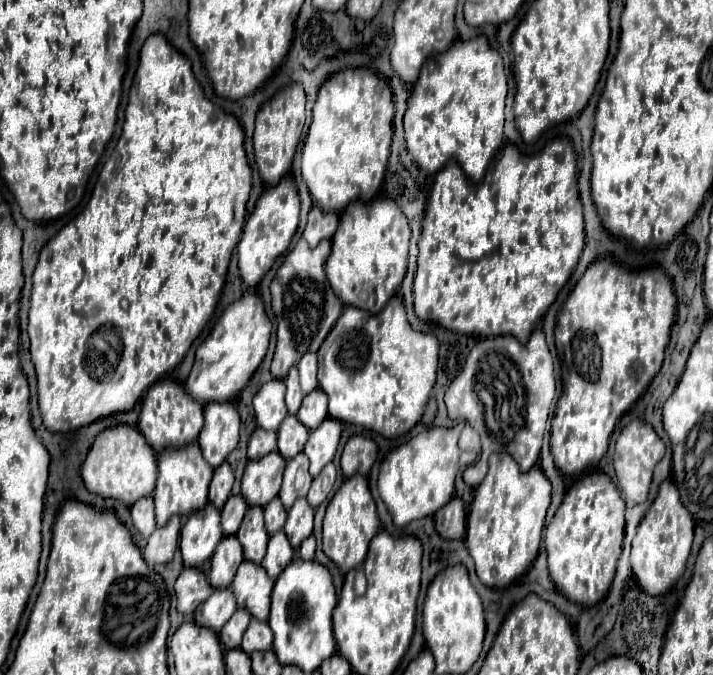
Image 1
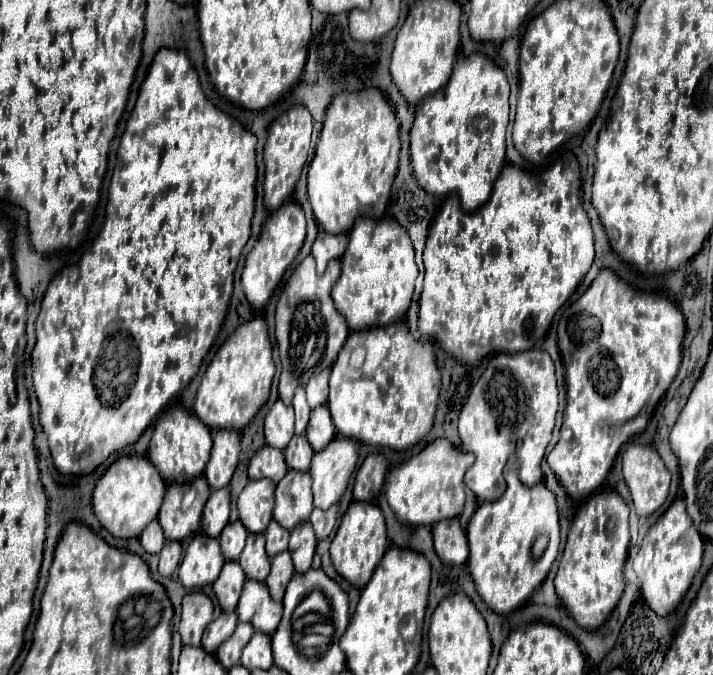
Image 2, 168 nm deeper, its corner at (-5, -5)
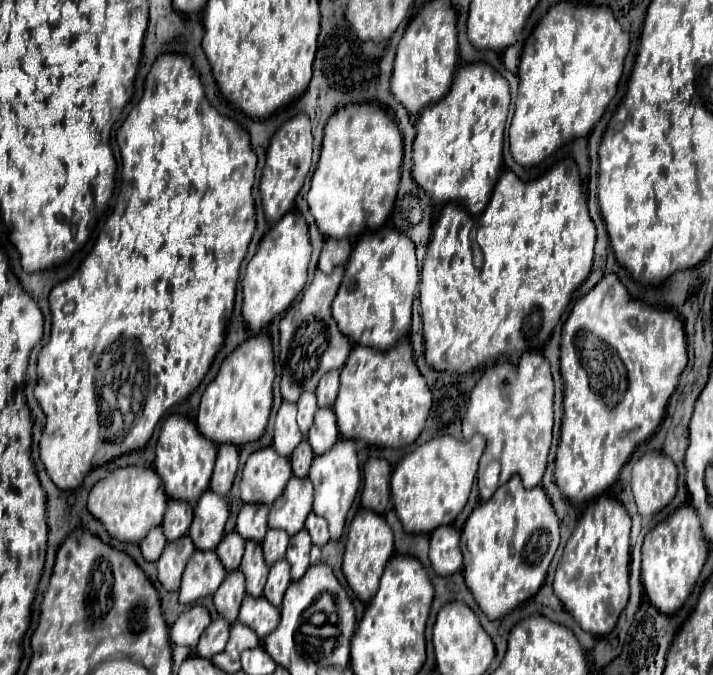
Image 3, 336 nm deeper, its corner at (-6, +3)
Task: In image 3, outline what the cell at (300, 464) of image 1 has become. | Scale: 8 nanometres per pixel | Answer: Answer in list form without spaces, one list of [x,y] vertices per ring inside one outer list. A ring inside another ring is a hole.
[[[292,477],[286,485],[286,491],[270,507],[268,525],[272,529],[282,529],[288,535],[298,533],[304,527],[308,513],[312,511],[312,497],[312,483],[308,479]]]

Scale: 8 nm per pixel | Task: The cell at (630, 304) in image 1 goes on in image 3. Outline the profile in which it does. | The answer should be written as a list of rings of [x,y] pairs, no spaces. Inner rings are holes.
[[[604,275],[602,281],[574,305],[564,323],[560,345],[564,415],[554,469],[554,481],[566,501],[574,505],[592,501],[618,481],[620,469],[628,463],[634,449],[650,439],[662,423],[668,399],[686,363],[688,353],[682,321],[670,311],[658,311],[634,301],[616,275]]]

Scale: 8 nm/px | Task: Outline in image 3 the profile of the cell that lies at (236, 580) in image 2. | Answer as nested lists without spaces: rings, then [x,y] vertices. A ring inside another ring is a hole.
[[[232,571],[226,575],[222,587],[218,587],[218,591],[214,593],[214,607],[230,625],[234,625],[238,621],[238,611],[244,597],[246,597],[244,575],[242,571]]]

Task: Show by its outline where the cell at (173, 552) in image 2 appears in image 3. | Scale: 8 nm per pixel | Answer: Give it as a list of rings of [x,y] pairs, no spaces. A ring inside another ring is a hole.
[[[188,535],[166,545],[166,551],[158,559],[158,581],[164,585],[164,589],[168,591],[180,589],[182,573],[192,553],[194,553],[194,543],[188,539]]]

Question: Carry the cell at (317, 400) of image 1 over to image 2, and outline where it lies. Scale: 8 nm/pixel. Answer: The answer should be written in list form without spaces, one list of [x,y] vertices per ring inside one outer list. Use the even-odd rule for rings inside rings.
[[[327,405],[315,407],[311,411],[311,419],[309,419],[309,425],[307,425],[309,443],[313,445],[315,451],[321,451],[329,443],[329,439],[333,439],[333,435],[337,435],[337,431],[333,427],[329,407]]]

